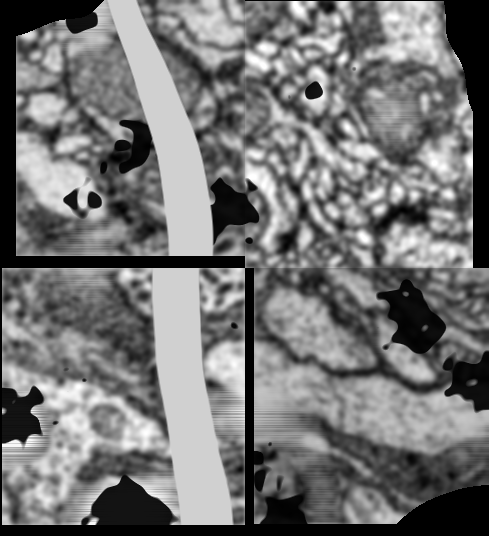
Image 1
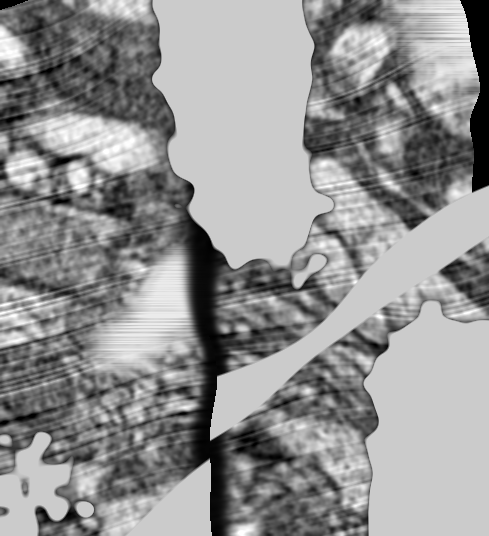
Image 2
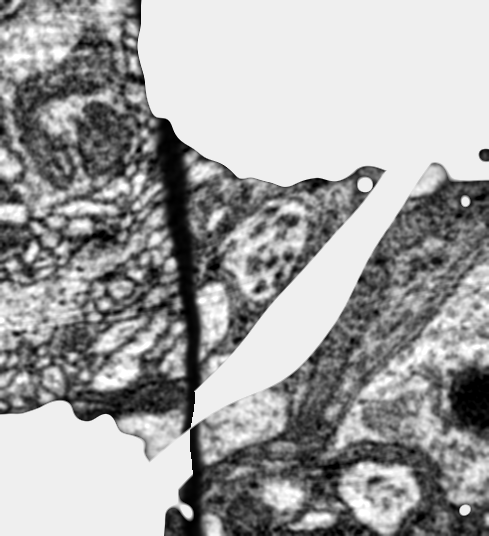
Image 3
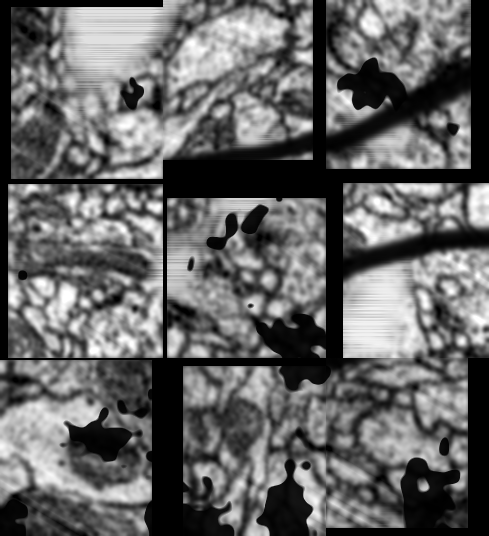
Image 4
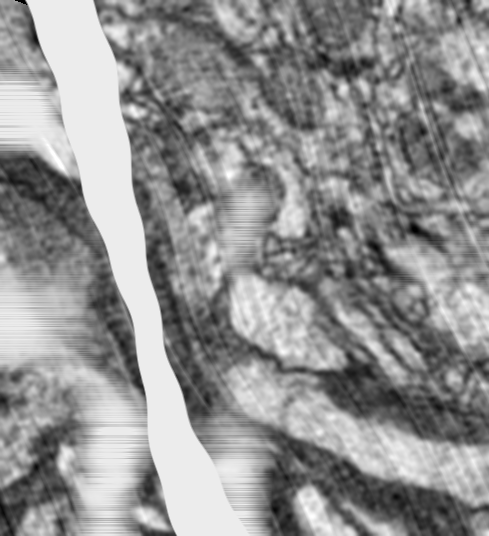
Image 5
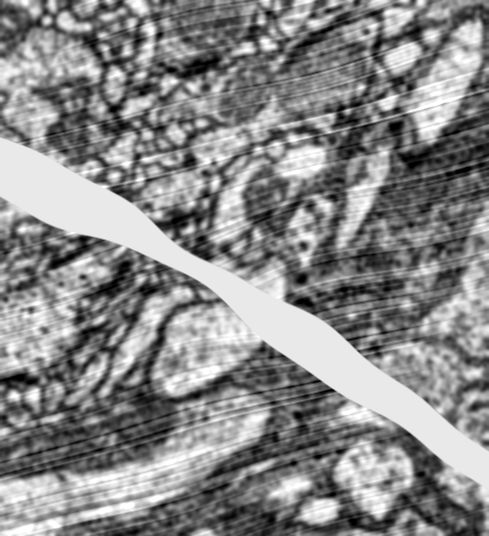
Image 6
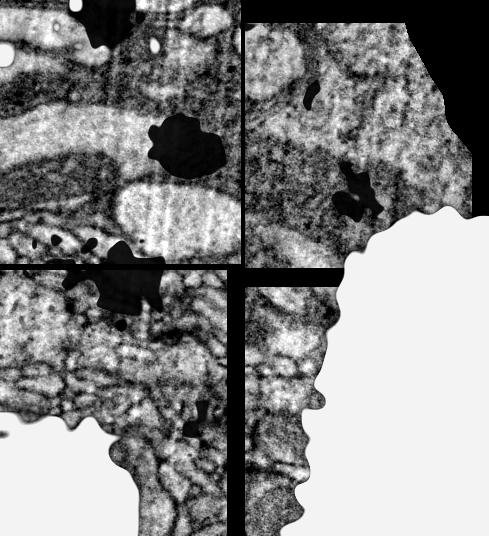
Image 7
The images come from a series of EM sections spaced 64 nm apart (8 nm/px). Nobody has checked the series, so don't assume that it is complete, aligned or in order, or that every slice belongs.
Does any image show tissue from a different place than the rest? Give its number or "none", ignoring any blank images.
4

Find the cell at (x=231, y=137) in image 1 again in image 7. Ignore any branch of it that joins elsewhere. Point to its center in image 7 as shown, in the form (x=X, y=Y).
(x=281, y=365)

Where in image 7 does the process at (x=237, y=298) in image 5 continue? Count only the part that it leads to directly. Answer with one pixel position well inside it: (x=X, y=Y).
(x=172, y=223)

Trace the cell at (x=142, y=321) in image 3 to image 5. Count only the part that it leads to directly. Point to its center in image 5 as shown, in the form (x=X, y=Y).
(x=413, y=357)

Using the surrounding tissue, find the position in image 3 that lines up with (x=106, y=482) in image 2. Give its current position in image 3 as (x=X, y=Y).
(x=100, y=27)

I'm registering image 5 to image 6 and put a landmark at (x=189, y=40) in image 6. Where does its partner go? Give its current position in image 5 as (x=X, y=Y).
(x=348, y=42)

